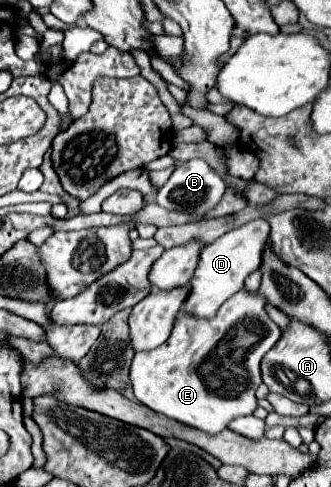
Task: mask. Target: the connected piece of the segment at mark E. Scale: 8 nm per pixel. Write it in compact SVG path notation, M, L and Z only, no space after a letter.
M242 288L242 292L236 292L230 300L226 300L226 304L222 304L222 308L218 308L218 314L212 318L198 318L194 314L180 312L176 316L170 338L162 346L150 352L134 354L130 380L138 402L172 420L178 420L208 434L222 432L230 420L252 414L258 408L256 388L262 384L262 356L266 356L266 352L274 348L274 344L282 338L280 326L266 312L266 304L268 300L264 296L252 294Z

